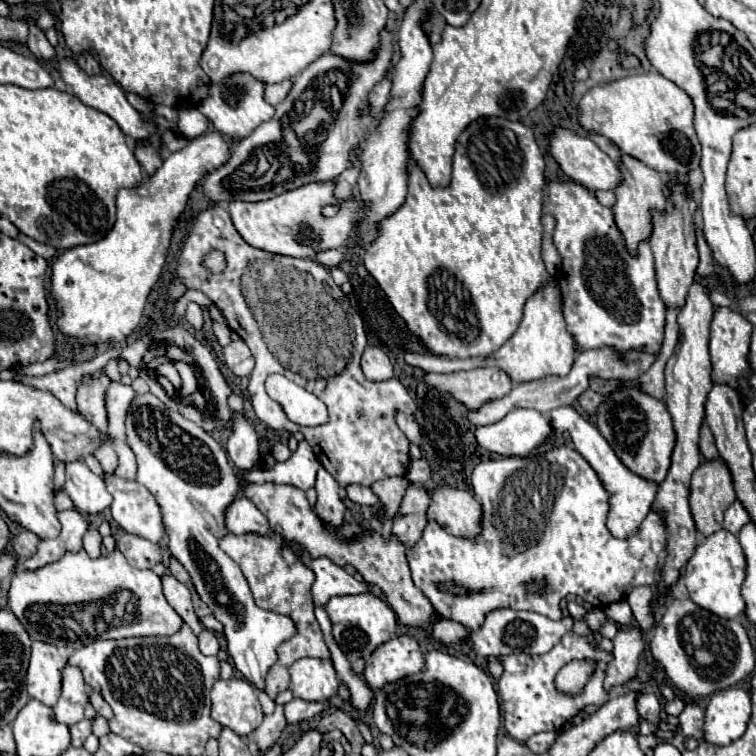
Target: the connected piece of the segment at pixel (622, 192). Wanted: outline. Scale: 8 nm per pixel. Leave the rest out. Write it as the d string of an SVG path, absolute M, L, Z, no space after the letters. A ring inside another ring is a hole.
M625 153L617 161L617 167L623 175L623 181L613 189L617 195L617 203L613 205L613 215L615 215L617 227L623 231L627 247L631 247L631 253L635 253L639 241L643 241L651 235L651 213L649 211L665 207L663 177L655 169L647 167L643 161L639 161L631 155L625 155Z

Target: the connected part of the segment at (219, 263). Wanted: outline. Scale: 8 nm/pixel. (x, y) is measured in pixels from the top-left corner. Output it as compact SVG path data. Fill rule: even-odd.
M219 251L209 253L209 255L207 255L207 259L205 259L205 263L207 263L209 271L215 271L215 273L223 271L223 267L225 267L225 259L223 259L223 255L219 255Z

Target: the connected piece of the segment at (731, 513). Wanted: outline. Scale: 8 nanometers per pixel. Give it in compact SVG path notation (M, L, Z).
M735 501L735 503L725 511L723 529L729 531L729 533L733 533L733 535L737 535L749 521L751 521L751 519L749 519L745 507L743 507L739 501Z

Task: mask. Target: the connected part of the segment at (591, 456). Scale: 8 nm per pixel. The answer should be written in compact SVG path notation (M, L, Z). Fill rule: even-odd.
M559 407L555 411L549 413L549 423L553 427L551 437L545 443L551 443L555 439L561 437L563 431L569 431L573 437L573 445L575 449L587 459L587 463L593 467L593 471L599 475L603 487L609 493L609 515L607 515L607 529L611 531L611 535L619 537L619 539L627 539L631 535L635 535L641 527L641 523L645 521L647 513L649 513L649 505L655 497L657 485L627 471L627 467L623 467L623 463L619 461L619 457L615 455L615 451L611 449L611 445L605 441L605 437L587 421L583 419L573 407Z

